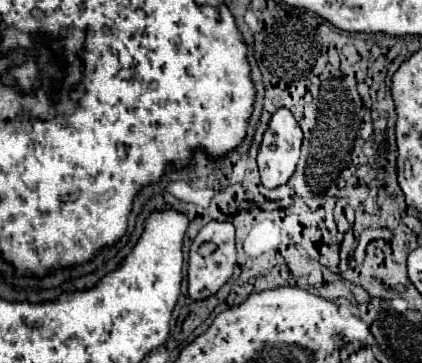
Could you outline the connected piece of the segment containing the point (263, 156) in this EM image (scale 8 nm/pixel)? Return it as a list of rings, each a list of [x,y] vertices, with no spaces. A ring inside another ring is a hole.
[[[278,109],[270,119],[258,153],[258,169],[264,187],[280,187],[292,177],[300,157],[300,145],[302,129],[298,121],[290,109]]]

